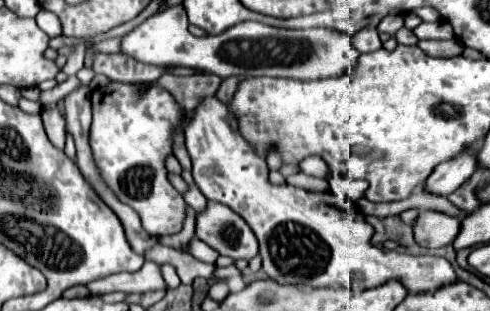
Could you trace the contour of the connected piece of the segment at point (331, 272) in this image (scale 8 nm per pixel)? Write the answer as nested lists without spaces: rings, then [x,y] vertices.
[[[217,97],[205,99],[195,109],[191,123],[185,127],[185,139],[197,187],[207,199],[231,207],[247,221],[247,225],[259,239],[259,255],[263,259],[263,271],[273,281],[297,287],[349,287],[355,293],[373,289],[377,285],[385,285],[393,279],[397,279],[407,289],[407,293],[429,293],[457,281],[457,275],[447,259],[431,255],[415,257],[409,253],[381,251],[373,247],[371,245],[373,227],[365,221],[365,217],[359,211],[347,213],[337,205],[331,205],[331,197],[327,191],[305,191],[291,187],[287,183],[283,185],[269,183],[269,167],[265,157],[249,141],[245,141],[245,137],[239,131],[237,119],[229,111],[229,107],[221,103]]]

